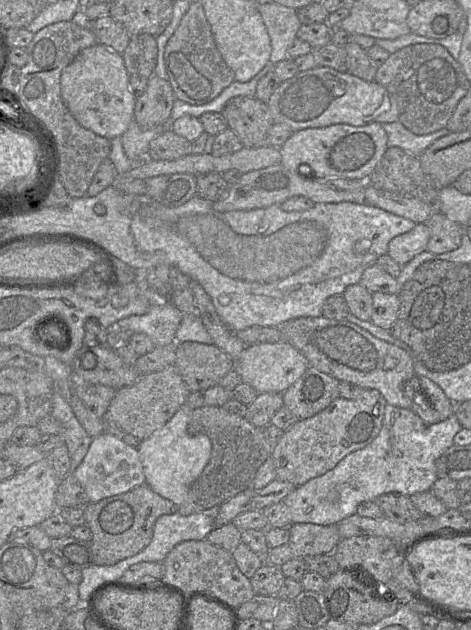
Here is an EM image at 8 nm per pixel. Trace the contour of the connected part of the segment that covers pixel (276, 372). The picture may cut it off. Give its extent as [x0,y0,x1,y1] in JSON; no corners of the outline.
[235,341,309,393]

